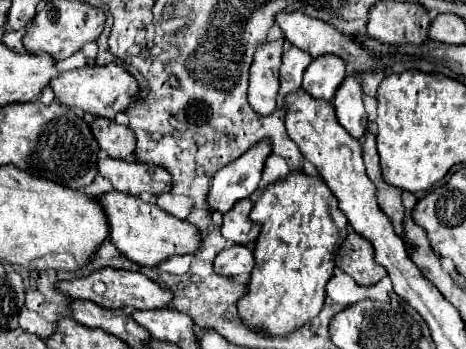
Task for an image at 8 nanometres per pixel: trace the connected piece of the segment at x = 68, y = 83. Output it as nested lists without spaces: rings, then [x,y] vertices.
[[[112,62],[108,66],[84,66],[84,68],[68,70],[68,72],[60,74],[58,78],[54,78],[50,82],[50,88],[54,90],[58,102],[62,102],[70,108],[80,108],[80,110],[90,112],[100,118],[108,118],[108,120],[114,120],[114,116],[118,112],[124,112],[140,90],[134,76],[116,62]]]

